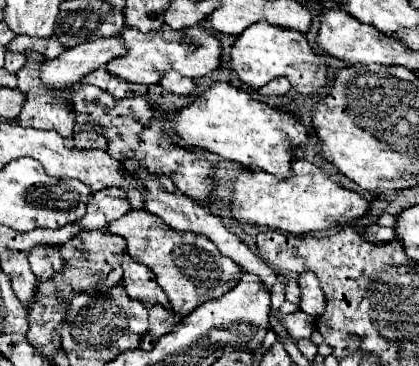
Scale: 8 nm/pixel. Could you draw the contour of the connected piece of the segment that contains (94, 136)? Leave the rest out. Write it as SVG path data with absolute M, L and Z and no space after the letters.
M95 130L77 132L73 136L73 144L77 148L101 148L101 150L107 150L107 140L101 134L97 134Z

